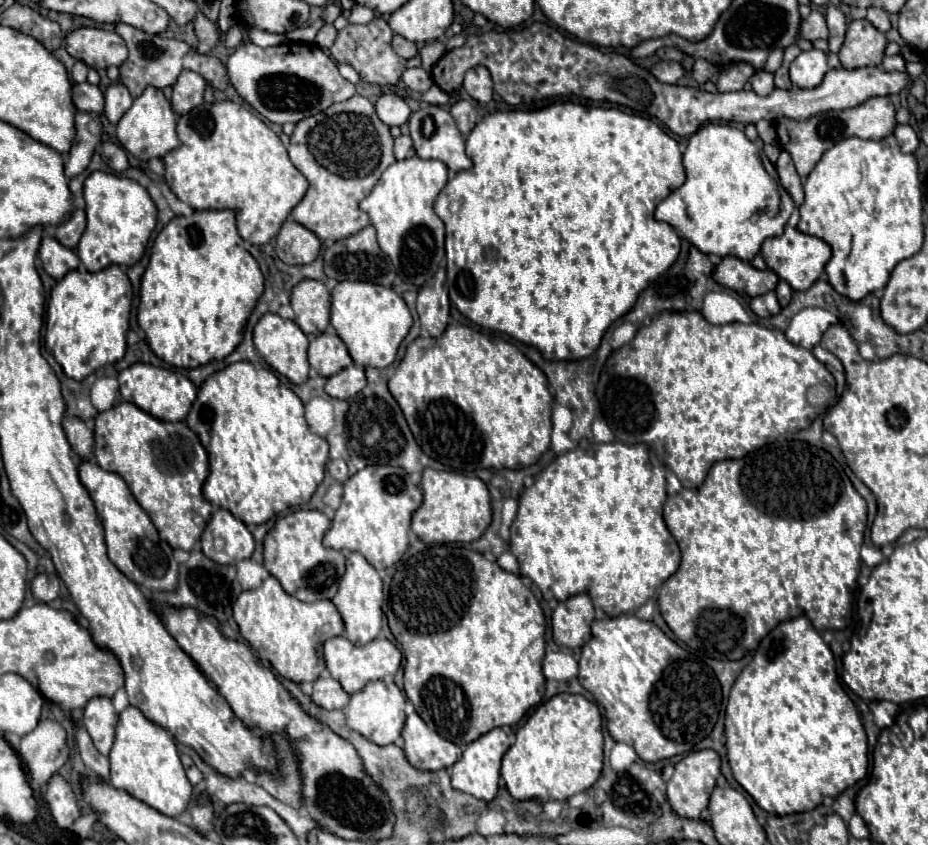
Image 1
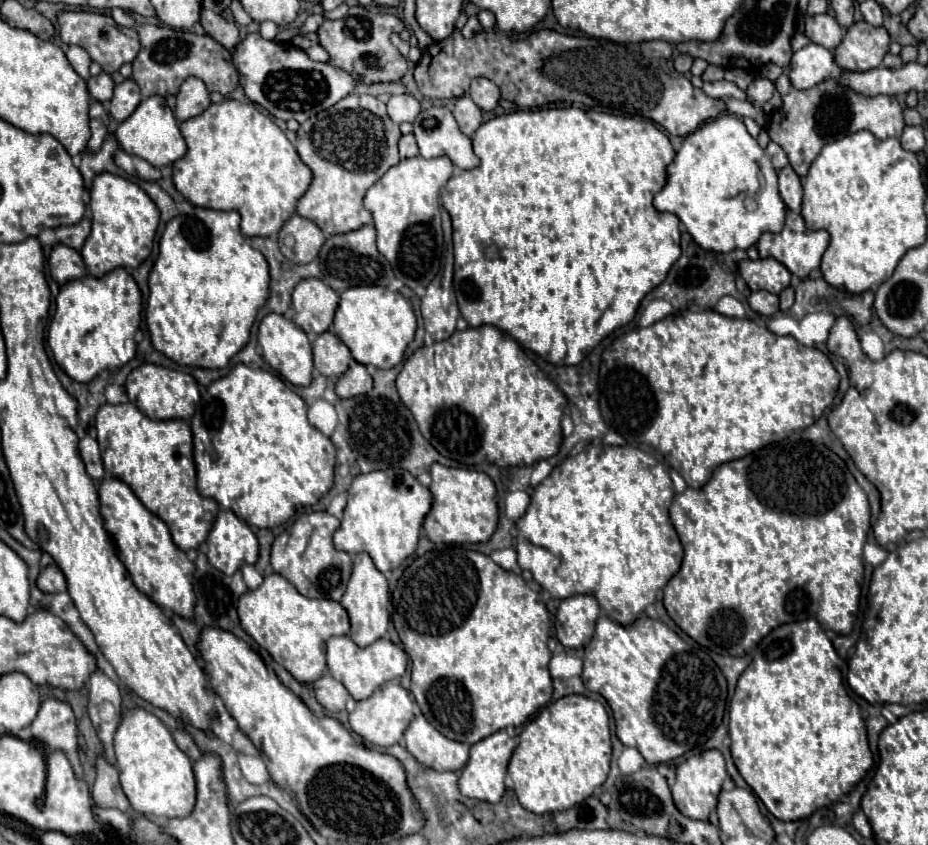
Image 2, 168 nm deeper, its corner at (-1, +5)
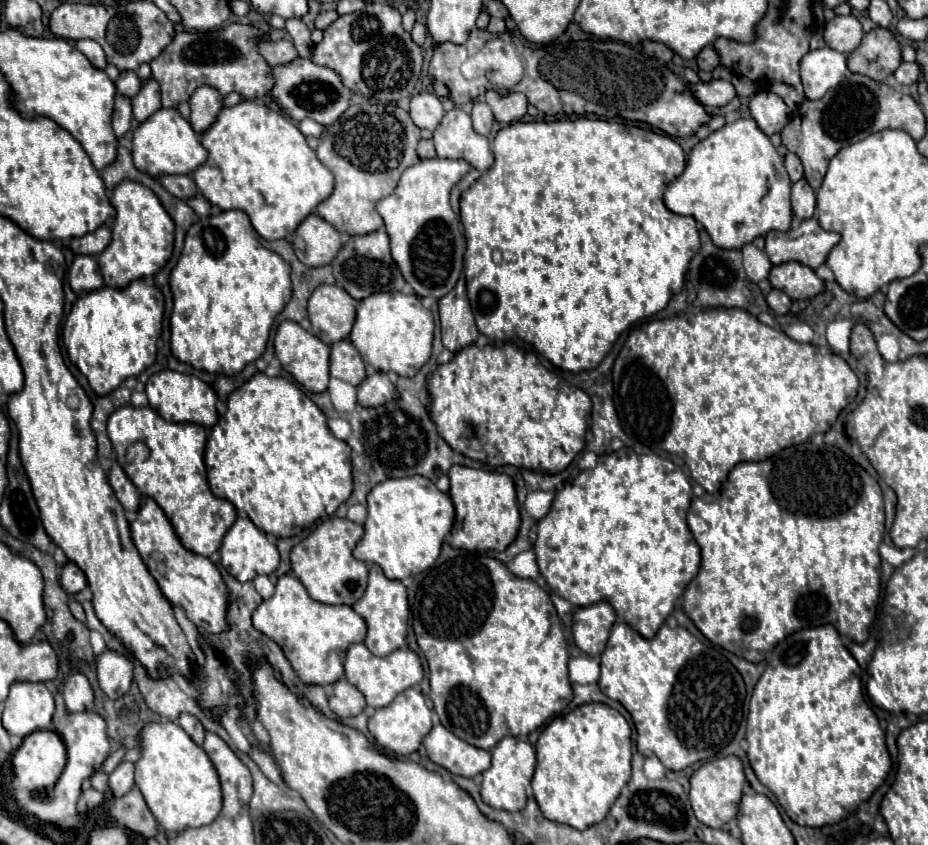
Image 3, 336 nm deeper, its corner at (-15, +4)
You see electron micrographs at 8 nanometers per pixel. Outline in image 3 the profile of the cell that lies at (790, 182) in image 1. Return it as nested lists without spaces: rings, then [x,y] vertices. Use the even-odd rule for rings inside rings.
[[[802,178],[792,186],[792,214],[796,220],[806,220],[814,216],[816,196],[808,182]]]

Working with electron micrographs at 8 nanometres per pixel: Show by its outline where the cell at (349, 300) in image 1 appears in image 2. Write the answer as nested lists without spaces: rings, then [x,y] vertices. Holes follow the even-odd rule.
[[[360,285],[340,293],[332,331],[346,343],[358,363],[390,369],[402,361],[408,343],[414,339],[416,315],[402,293],[378,285]]]

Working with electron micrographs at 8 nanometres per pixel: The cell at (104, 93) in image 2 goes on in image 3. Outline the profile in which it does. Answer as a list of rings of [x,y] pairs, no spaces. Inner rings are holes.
[[[126,70],[126,72],[120,72],[120,78],[116,80],[116,88],[118,88],[118,94],[126,96],[126,98],[134,98],[136,92],[140,92],[140,78],[136,76],[136,72],[132,70]]]

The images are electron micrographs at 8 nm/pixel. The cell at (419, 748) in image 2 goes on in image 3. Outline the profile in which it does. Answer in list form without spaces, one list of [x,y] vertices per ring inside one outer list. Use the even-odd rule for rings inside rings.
[[[436,724],[430,730],[430,734],[424,738],[424,746],[428,750],[428,758],[434,764],[464,778],[482,774],[492,762],[492,754],[488,750],[470,746],[468,742],[446,730],[442,724]]]

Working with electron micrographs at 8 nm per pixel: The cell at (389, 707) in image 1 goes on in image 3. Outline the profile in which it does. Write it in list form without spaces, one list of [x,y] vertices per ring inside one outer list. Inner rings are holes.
[[[408,688],[400,692],[392,704],[376,710],[376,714],[368,720],[368,730],[376,738],[376,742],[400,756],[408,756],[416,752],[424,736],[430,732],[430,728],[432,728],[432,710],[426,706],[424,696],[416,688]]]

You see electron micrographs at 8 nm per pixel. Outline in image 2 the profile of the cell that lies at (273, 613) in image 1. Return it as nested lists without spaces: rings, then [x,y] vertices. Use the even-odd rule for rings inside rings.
[[[278,573],[264,577],[264,583],[258,589],[242,595],[238,617],[242,629],[300,683],[314,683],[324,673],[326,641],[334,635],[348,635],[350,631],[348,613],[338,601],[308,599]]]

